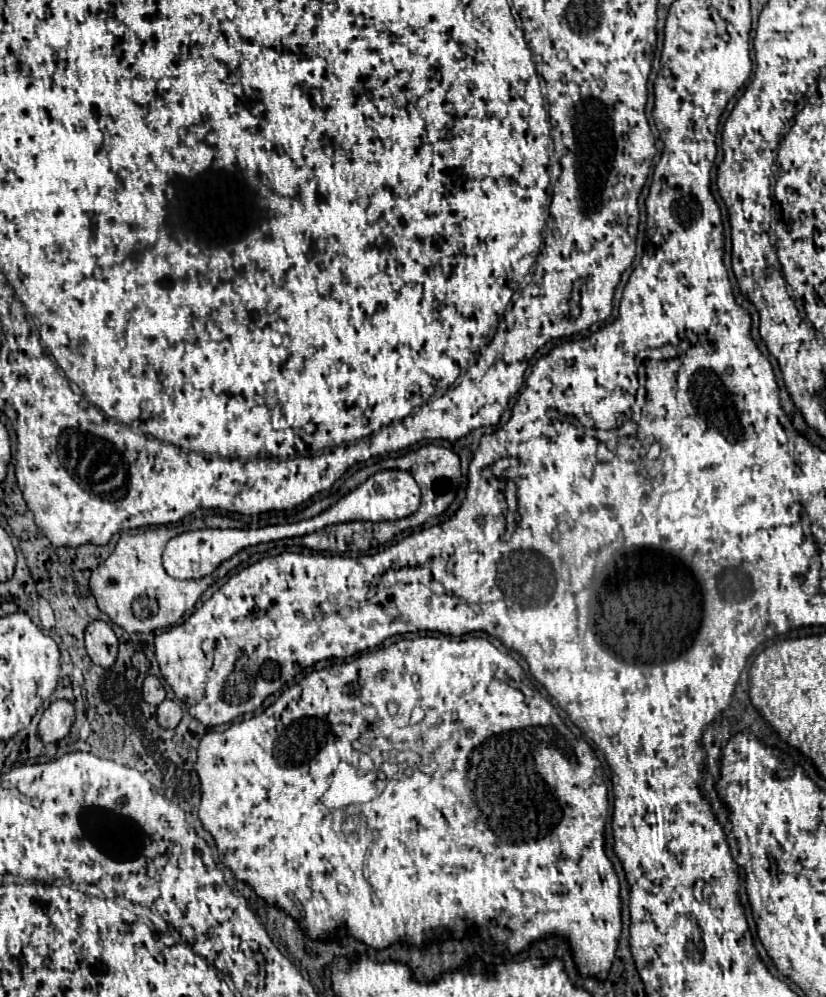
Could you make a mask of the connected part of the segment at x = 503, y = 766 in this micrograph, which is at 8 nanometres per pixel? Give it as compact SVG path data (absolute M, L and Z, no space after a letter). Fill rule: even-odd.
M439 634L422 636L414 640L400 640L392 646L378 648L352 662L332 664L322 670L314 670L298 684L290 686L282 696L268 706L262 714L232 724L226 732L208 732L198 746L198 758L194 770L200 778L202 802L200 802L200 822L208 830L218 846L218 856L224 866L228 866L236 880L254 888L254 892L268 904L284 910L294 918L310 940L330 940L334 936L352 936L376 950L388 948L392 944L408 944L412 948L424 948L426 936L434 928L480 928L486 922L494 922L510 930L508 950L518 954L530 948L536 940L546 936L564 938L572 950L578 974L584 978L606 980L610 966L616 956L622 920L620 920L620 882L614 872L612 862L604 852L604 824L608 816L608 790L600 776L600 763L590 744L576 738L572 730L562 722L556 708L544 698L526 678L520 664L494 648L486 638L454 638ZM388 704L396 704L396 712L388 712ZM414 706L424 710L424 718L418 724L410 724L410 712ZM360 756L370 756L374 762L374 772L380 764L392 760L398 764L398 772L388 780L384 776L384 792L362 804L358 808L366 820L366 832L360 824L334 824L334 810L322 804L322 794L328 790L332 776L340 760L358 766Z

